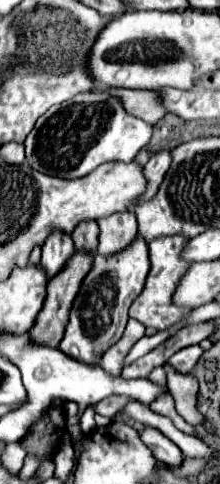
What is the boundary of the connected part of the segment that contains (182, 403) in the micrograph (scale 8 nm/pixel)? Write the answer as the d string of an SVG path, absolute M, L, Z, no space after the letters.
M163 365L167 371L167 387L171 391L171 395L175 397L175 405L177 405L177 413L191 425L201 425L203 417L199 413L189 413L189 403L195 401L197 395L197 381L191 375L179 375L177 371L169 369L167 365Z

